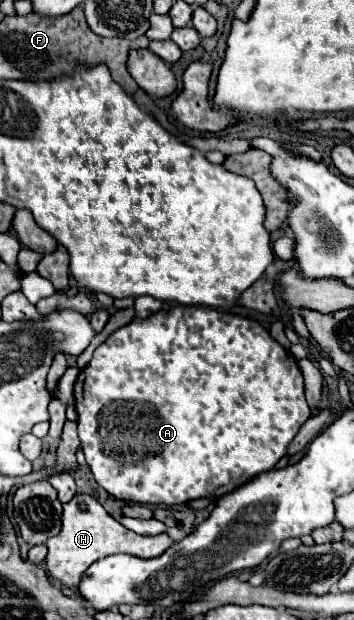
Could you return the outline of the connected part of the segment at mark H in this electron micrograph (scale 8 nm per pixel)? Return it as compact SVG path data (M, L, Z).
M77 494L73 500L63 504L61 532L45 542L45 546L49 550L47 558L45 558L45 566L47 566L47 572L53 578L61 580L67 588L77 588L79 580L83 578L83 572L97 558L103 558L109 554L119 554L119 552L139 556L139 558L155 558L155 556L161 556L171 544L173 544L173 540L167 534L141 536L141 534L127 530L125 526L121 526L121 522L117 522L113 516L107 514L107 510L95 500L95 496Z

